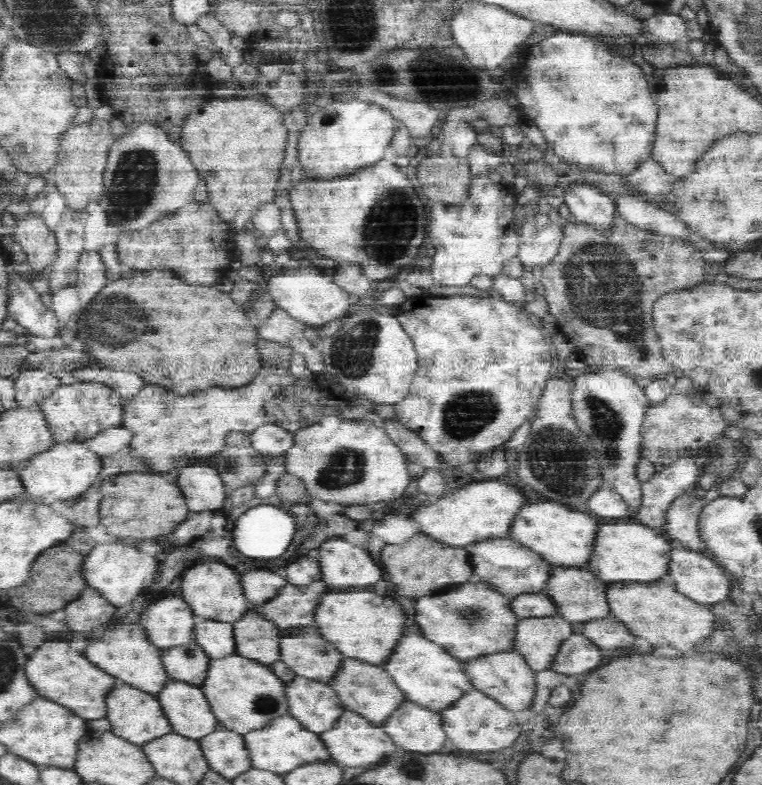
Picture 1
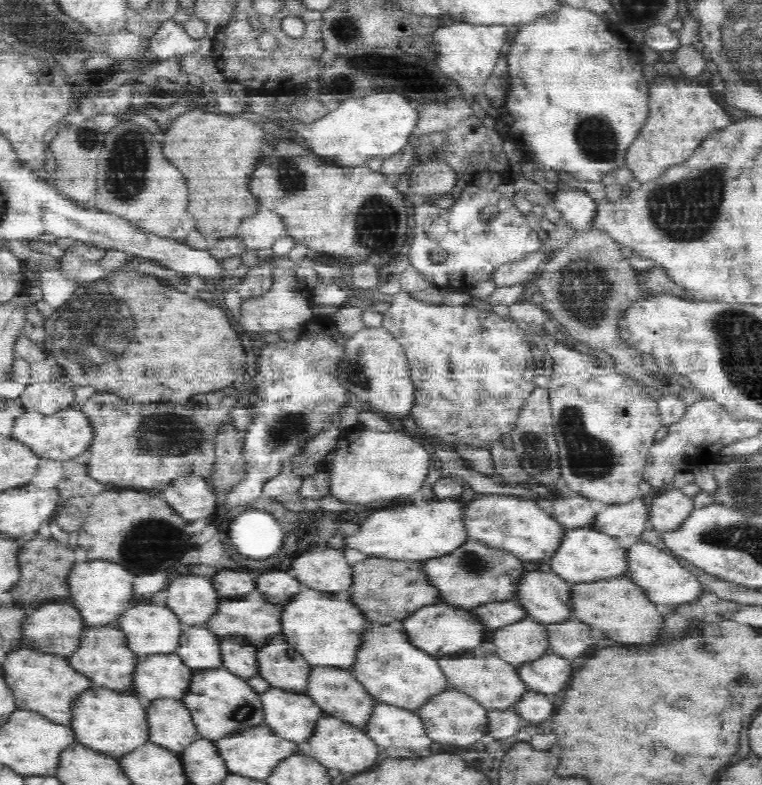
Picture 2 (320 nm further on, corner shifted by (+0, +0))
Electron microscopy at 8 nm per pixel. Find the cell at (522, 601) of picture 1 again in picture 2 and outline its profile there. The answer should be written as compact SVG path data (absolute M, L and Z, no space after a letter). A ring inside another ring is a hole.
M518 598L483 604L481 607L475 608L474 613L492 631L529 616L527 608Z

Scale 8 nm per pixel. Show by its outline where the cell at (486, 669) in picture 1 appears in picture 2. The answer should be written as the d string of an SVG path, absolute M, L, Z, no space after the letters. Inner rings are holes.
M491 648L486 652L474 650L474 652L448 655L438 659L451 688L474 697L480 705L489 710L515 707L522 700L522 696L528 692L527 684L522 680L517 667L507 660L502 660L502 657Z

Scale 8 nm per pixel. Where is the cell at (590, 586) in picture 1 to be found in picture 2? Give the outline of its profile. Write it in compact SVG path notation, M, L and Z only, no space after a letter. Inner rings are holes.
M552 570L526 572L526 578L522 578L515 598L525 605L530 617L547 625L564 622L573 614L573 583Z

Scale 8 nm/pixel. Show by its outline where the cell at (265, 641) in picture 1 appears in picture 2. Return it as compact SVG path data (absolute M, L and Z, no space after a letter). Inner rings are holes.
M224 635L221 637L221 649L224 667L246 679L259 674L259 647L246 642L244 635Z

